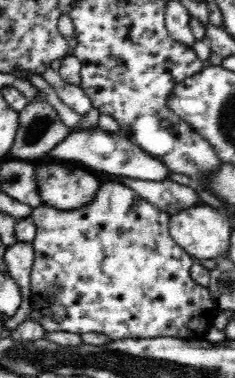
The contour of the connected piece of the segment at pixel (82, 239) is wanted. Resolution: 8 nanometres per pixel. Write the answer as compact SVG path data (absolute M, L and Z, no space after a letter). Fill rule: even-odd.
M116 182L103 183L96 195L86 205L78 209L60 210L50 206L38 206L32 211L31 218L36 224L36 236L32 241L34 261L30 274L30 311L27 319L39 321L45 333L50 331L68 331L70 333L103 333L111 340L126 337L180 337L184 339L204 339L204 335L213 326L214 317L219 313L218 304L213 301L212 294L207 287L198 285L190 275L190 268L196 261L184 248L169 235L169 220L171 215L162 208L146 201L127 185Z

